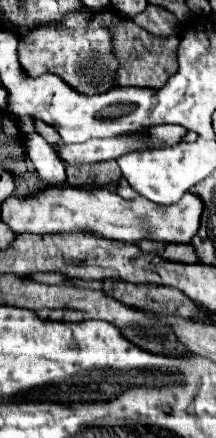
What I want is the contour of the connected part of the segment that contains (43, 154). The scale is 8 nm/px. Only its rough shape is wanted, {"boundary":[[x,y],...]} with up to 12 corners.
{"boundary":[[39,134],[25,138],[27,158],[45,184],[67,182],[63,162]]}

